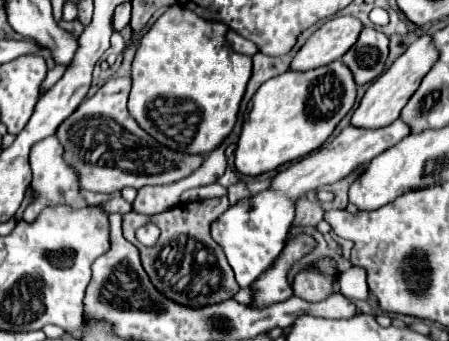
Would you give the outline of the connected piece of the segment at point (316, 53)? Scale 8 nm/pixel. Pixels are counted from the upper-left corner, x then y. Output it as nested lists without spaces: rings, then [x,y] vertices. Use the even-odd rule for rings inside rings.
[[[354,17],[328,19],[318,31],[314,31],[306,39],[302,49],[294,55],[290,69],[308,71],[340,59],[356,43],[360,31],[362,23]]]

